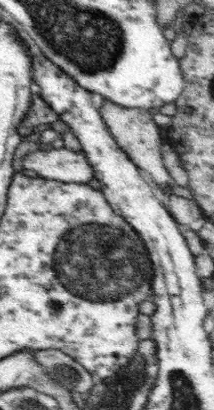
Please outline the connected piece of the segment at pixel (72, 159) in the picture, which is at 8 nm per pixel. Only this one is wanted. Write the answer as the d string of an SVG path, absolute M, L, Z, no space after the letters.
M38 149L26 155L22 165L37 173L38 177L63 183L87 184L94 177L91 164L82 150Z

